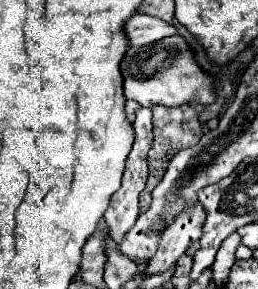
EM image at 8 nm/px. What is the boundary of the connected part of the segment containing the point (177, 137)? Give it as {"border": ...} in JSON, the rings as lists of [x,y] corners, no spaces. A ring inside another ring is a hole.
{"border":[[[156,106],[152,108],[154,112],[154,146],[148,152],[148,166],[152,170],[152,176],[148,174],[148,184],[140,196],[140,210],[144,212],[150,204],[150,192],[158,186],[158,182],[162,180],[162,174],[166,172],[166,164],[168,164],[168,150],[182,150],[188,148],[192,144],[196,144],[202,138],[202,126],[198,122],[198,114],[192,106],[182,106],[182,108],[166,108],[166,106]],[[164,156],[164,158],[162,158]]]}

